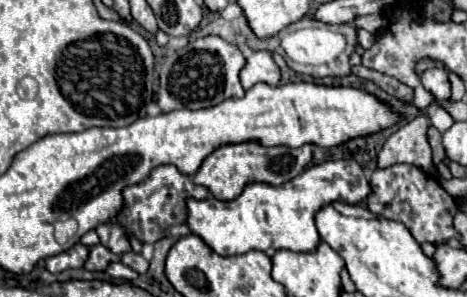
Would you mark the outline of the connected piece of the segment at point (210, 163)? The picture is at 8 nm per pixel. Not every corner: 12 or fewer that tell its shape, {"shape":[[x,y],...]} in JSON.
{"shape":[[256,142],[214,150],[194,184],[228,202],[246,184],[300,176],[312,148]]}

